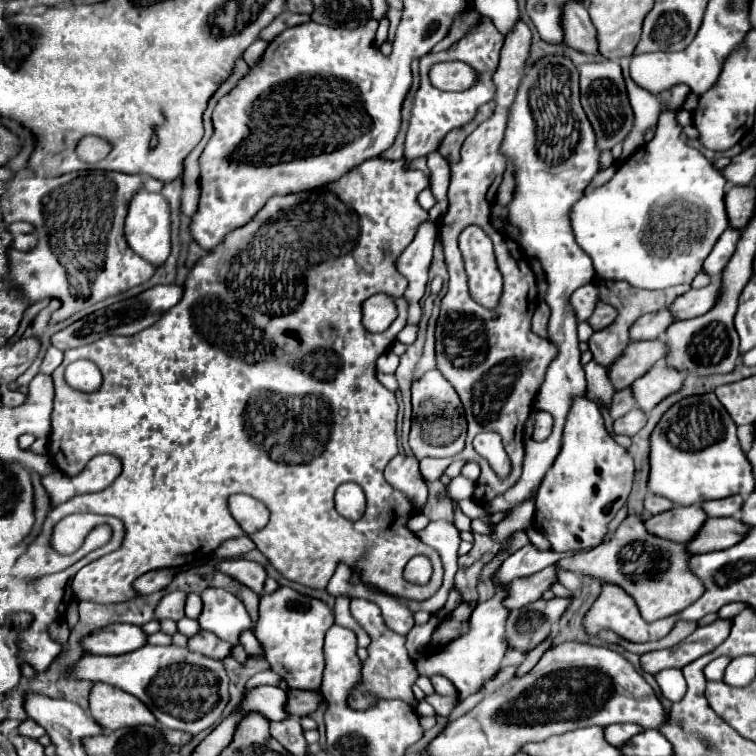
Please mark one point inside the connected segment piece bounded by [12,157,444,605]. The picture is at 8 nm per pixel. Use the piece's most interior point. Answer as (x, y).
(192, 425)

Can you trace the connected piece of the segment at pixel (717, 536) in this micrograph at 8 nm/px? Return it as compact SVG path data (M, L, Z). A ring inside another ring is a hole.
M734 517L708 519L700 529L700 533L690 541L688 549L690 553L710 553L718 549L728 549L740 543L740 539L744 539L748 531L750 531L750 525Z

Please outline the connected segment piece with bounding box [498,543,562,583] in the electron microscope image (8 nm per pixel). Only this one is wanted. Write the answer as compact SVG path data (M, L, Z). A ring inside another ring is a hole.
M528 543L502 563L502 567L498 569L498 579L506 583L512 579L530 577L548 567L550 563L556 563L558 559L562 559L562 555L554 555L552 551L540 551L532 543Z

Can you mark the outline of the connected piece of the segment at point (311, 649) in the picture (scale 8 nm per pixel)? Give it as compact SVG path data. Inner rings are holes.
M280 587L272 595L260 597L260 619L256 639L262 643L268 663L294 689L318 689L324 671L324 633L334 625L332 609L312 597L300 595L290 587Z

